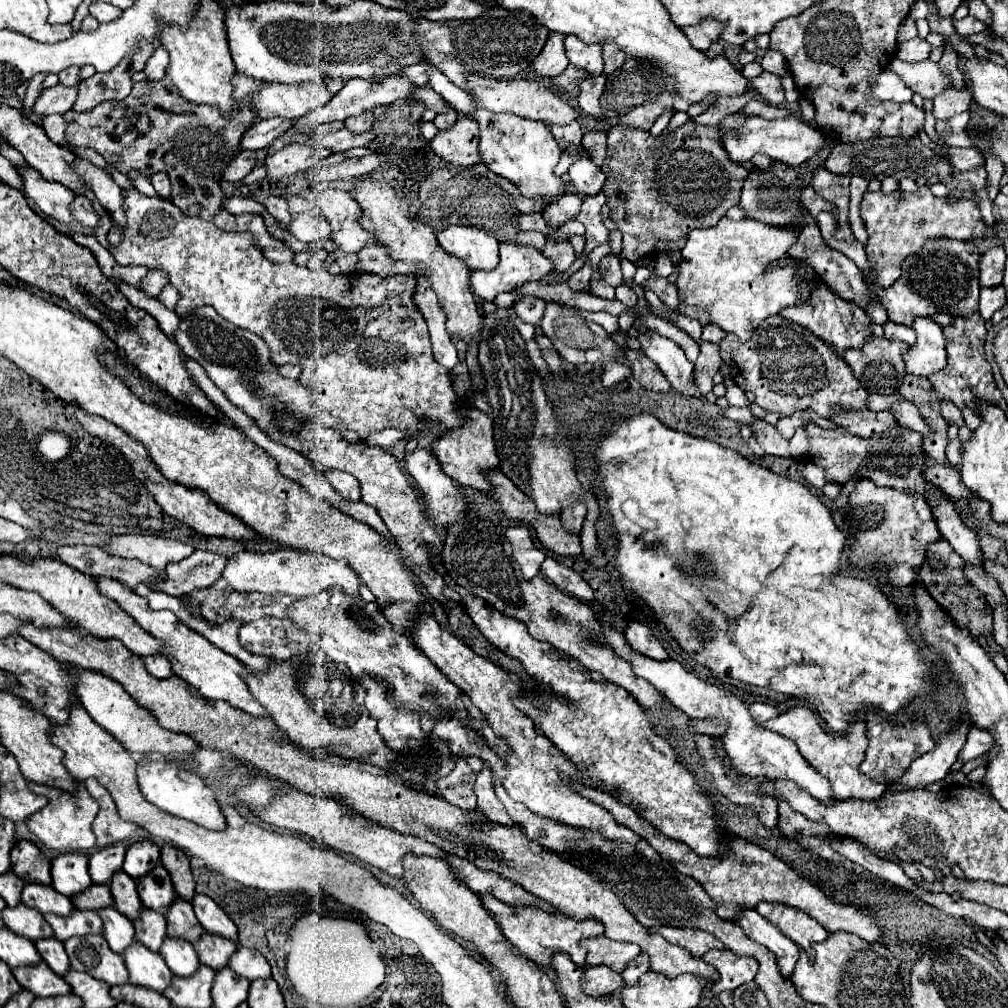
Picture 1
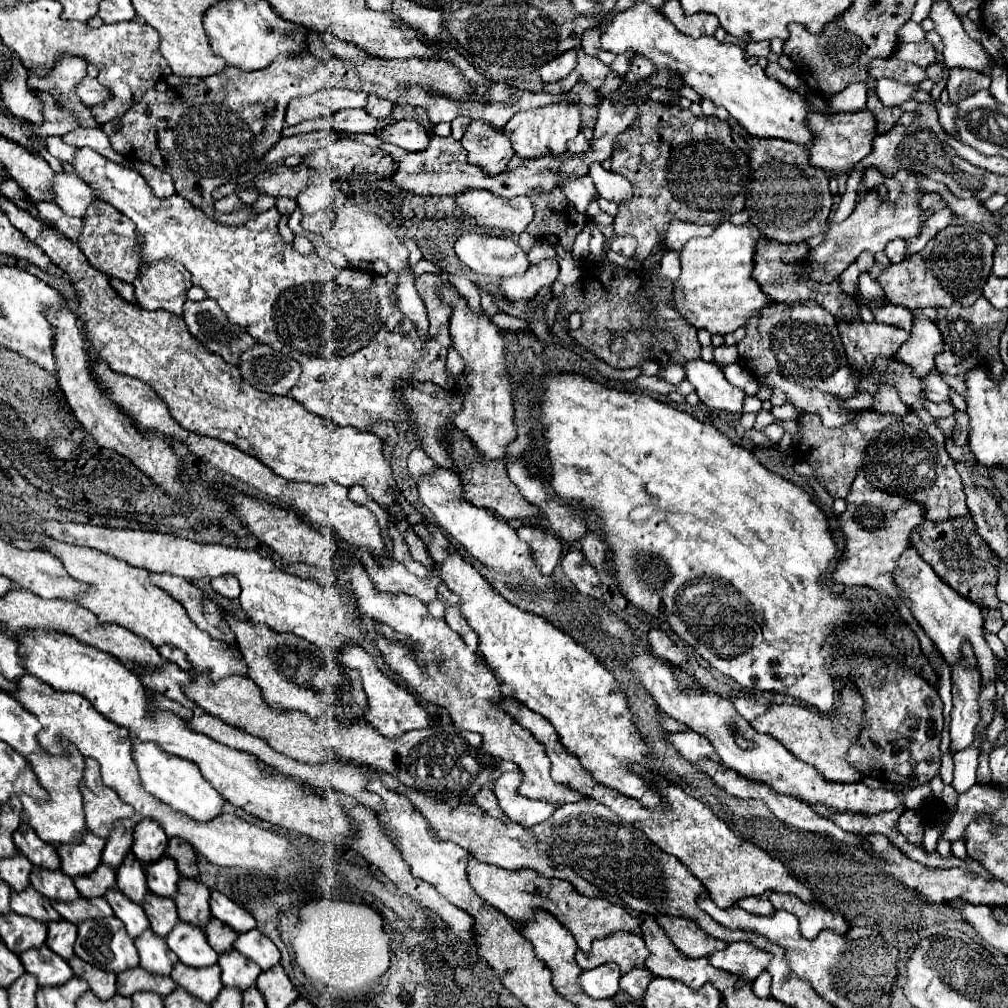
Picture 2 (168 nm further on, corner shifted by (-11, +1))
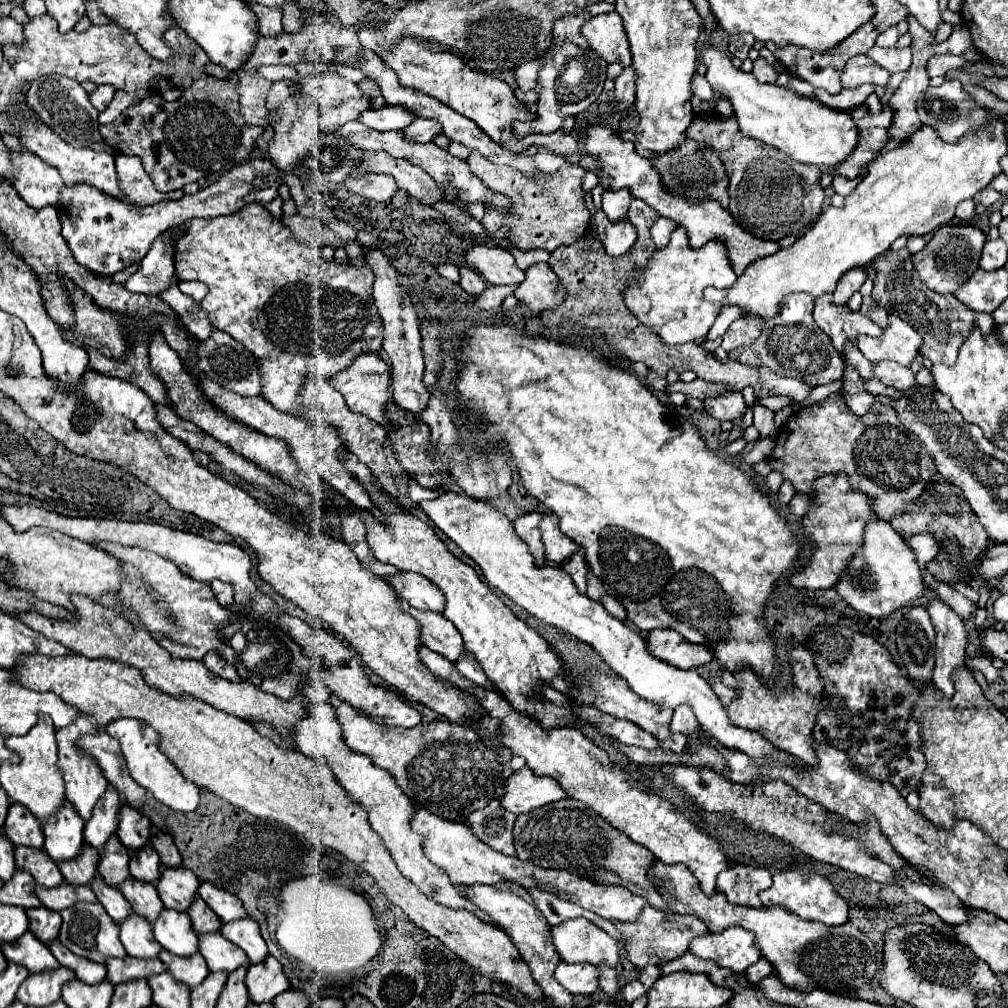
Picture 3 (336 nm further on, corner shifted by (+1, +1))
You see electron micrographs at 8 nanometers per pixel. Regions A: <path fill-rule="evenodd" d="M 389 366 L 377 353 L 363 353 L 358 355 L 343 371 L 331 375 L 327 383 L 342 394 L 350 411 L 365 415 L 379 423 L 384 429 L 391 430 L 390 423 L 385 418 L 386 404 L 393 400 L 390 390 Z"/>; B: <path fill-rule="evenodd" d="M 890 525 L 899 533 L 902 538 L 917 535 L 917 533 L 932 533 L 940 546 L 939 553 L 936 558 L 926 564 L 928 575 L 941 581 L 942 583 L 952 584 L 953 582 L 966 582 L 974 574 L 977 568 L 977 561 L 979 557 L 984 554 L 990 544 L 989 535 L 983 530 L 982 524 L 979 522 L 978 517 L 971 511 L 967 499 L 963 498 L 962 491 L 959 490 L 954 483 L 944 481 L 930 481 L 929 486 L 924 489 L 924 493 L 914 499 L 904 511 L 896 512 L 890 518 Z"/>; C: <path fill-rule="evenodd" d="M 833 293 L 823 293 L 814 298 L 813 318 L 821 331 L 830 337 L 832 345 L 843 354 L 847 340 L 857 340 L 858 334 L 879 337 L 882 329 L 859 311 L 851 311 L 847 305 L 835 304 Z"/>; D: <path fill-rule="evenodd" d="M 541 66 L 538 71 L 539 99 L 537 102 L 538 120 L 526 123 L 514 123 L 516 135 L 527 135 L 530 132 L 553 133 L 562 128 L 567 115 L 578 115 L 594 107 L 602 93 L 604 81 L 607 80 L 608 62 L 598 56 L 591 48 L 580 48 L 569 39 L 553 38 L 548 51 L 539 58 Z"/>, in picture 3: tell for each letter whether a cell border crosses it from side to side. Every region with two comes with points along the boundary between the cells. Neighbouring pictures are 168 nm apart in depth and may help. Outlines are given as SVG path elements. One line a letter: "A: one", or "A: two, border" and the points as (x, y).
A: one
B: one
C: one
D: one

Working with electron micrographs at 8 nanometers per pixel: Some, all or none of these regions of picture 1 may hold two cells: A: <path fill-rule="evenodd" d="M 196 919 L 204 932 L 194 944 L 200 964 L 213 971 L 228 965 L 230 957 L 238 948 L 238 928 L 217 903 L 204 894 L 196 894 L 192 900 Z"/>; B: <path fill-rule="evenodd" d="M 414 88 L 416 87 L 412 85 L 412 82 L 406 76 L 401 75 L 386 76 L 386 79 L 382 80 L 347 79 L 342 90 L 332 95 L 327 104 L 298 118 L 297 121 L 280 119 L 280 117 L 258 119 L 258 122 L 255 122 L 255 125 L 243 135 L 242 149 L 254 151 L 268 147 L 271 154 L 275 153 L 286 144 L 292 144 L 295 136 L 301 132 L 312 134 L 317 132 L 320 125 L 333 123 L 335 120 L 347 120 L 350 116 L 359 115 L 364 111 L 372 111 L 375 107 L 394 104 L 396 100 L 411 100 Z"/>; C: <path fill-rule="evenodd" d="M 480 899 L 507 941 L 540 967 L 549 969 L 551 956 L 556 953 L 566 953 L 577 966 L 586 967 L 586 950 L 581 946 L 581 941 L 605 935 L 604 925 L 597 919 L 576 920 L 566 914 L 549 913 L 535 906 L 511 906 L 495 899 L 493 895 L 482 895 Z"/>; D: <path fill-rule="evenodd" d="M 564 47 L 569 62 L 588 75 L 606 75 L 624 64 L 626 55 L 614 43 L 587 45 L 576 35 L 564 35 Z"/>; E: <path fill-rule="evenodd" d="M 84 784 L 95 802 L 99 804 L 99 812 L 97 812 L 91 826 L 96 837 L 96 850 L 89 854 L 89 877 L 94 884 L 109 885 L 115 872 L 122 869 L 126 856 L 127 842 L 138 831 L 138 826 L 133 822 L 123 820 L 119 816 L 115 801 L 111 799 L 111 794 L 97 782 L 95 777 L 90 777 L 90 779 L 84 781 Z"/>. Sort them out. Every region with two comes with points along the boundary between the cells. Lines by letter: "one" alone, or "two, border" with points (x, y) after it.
A: two, border (204, 931), (206, 930), (212, 934), (221, 935), (236, 941)
B: two, border (296, 121), (282, 134), (269, 147)
C: one
D: two, border (602, 45), (601, 58), (604, 74)
E: two, border (126, 842), (118, 841), (96, 850)

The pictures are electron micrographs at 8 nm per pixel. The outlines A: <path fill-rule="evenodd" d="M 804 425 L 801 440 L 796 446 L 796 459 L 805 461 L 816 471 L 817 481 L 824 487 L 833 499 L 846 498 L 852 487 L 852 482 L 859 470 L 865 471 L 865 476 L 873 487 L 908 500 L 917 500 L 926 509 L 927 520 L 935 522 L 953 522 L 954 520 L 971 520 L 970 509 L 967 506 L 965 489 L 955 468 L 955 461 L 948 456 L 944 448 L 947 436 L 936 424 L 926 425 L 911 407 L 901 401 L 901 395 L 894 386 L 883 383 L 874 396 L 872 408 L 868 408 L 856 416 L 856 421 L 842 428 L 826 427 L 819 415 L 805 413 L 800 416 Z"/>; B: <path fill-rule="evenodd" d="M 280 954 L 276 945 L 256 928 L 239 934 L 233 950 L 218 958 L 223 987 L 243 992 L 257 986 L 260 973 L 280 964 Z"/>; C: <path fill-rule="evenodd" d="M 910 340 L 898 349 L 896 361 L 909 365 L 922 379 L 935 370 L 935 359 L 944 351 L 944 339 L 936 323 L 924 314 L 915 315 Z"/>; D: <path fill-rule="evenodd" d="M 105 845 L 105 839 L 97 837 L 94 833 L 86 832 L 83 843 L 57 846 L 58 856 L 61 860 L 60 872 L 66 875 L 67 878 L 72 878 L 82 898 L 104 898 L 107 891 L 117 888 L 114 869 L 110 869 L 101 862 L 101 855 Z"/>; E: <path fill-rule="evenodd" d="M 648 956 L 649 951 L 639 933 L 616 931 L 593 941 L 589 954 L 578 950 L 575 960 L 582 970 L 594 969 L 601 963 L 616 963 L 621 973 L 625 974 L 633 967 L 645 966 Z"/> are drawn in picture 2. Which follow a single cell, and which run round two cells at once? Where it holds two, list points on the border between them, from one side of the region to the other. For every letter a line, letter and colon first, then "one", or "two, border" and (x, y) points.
A: two, border (870, 408), (894, 415), (904, 415), (913, 412)
B: two, border (233, 949), (253, 961), (262, 971)
C: one
D: two, border (101, 862), (88, 876), (74, 877), (72, 879)
E: one

